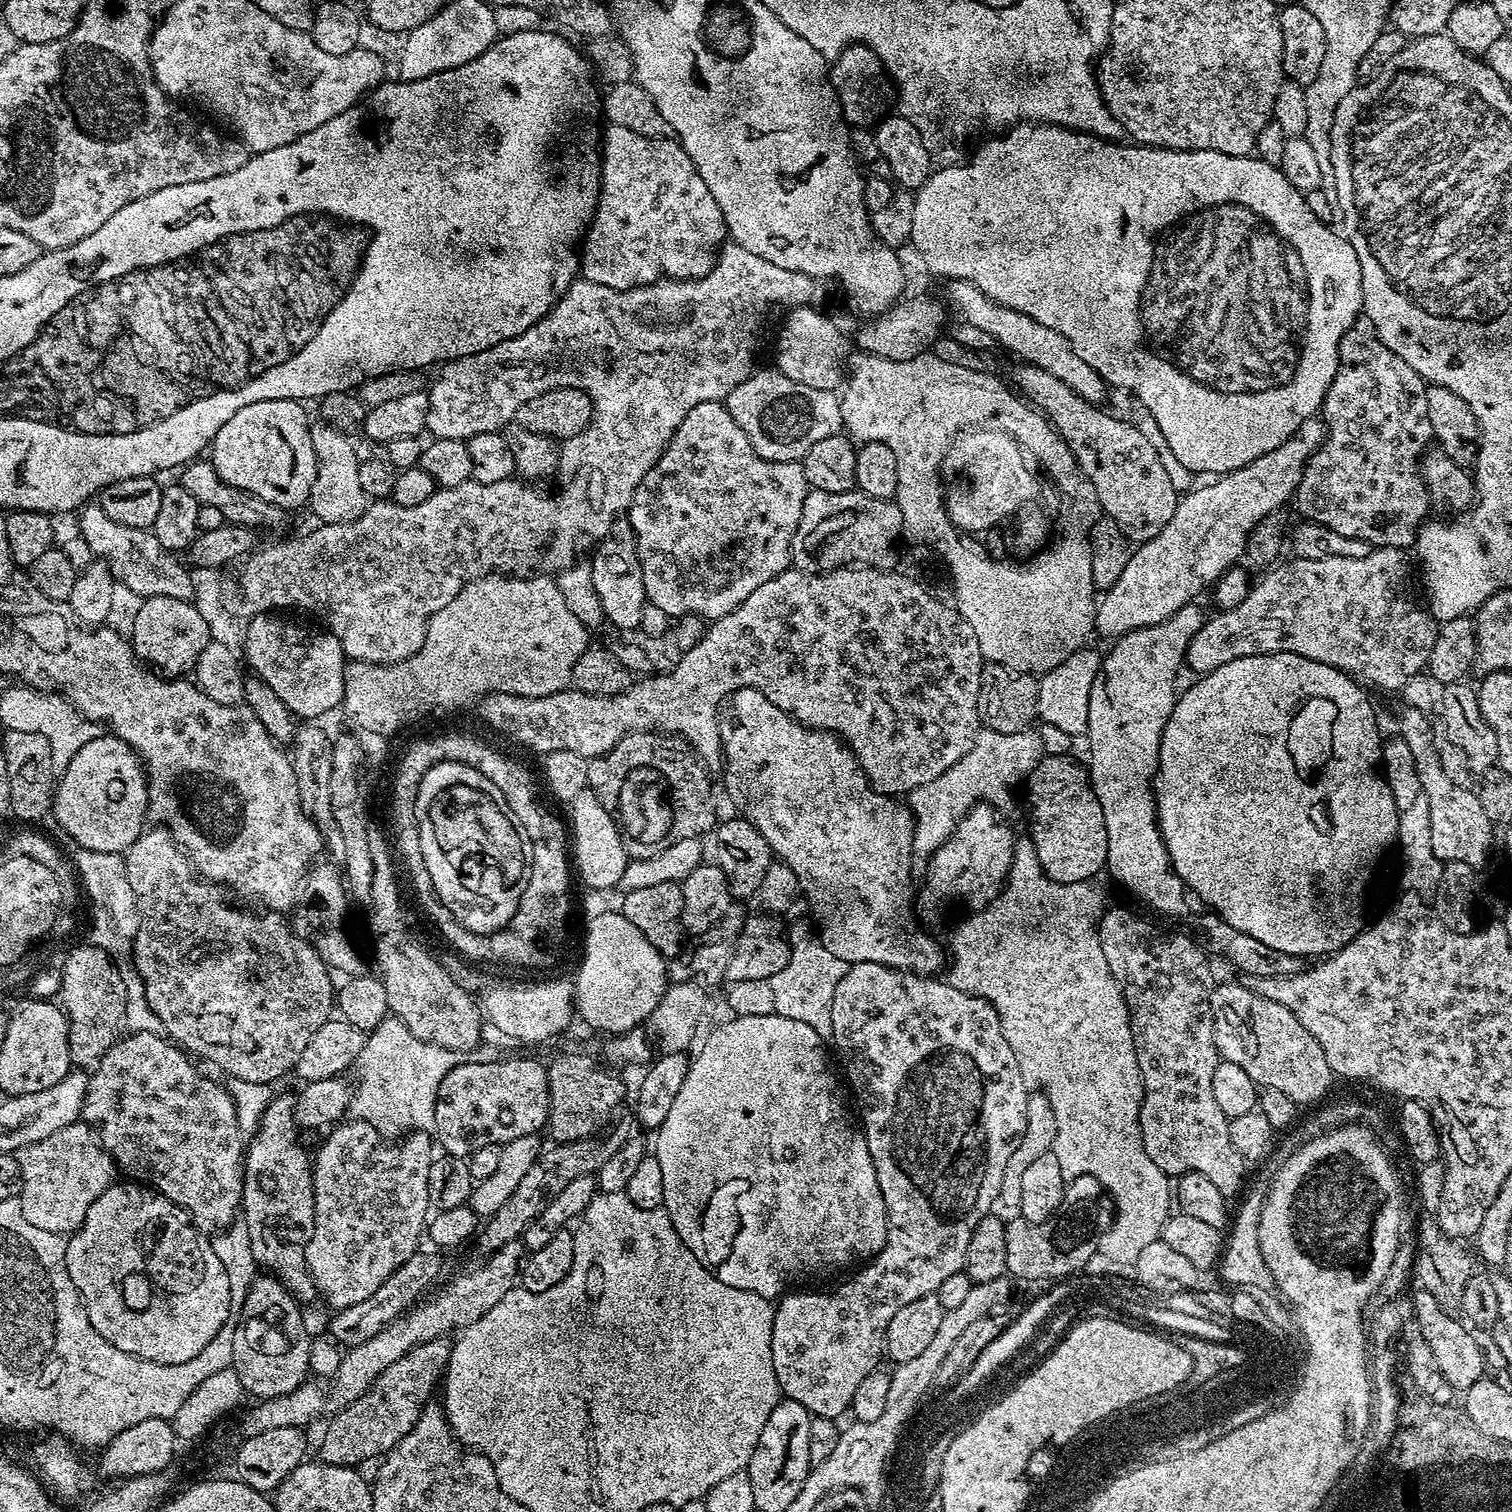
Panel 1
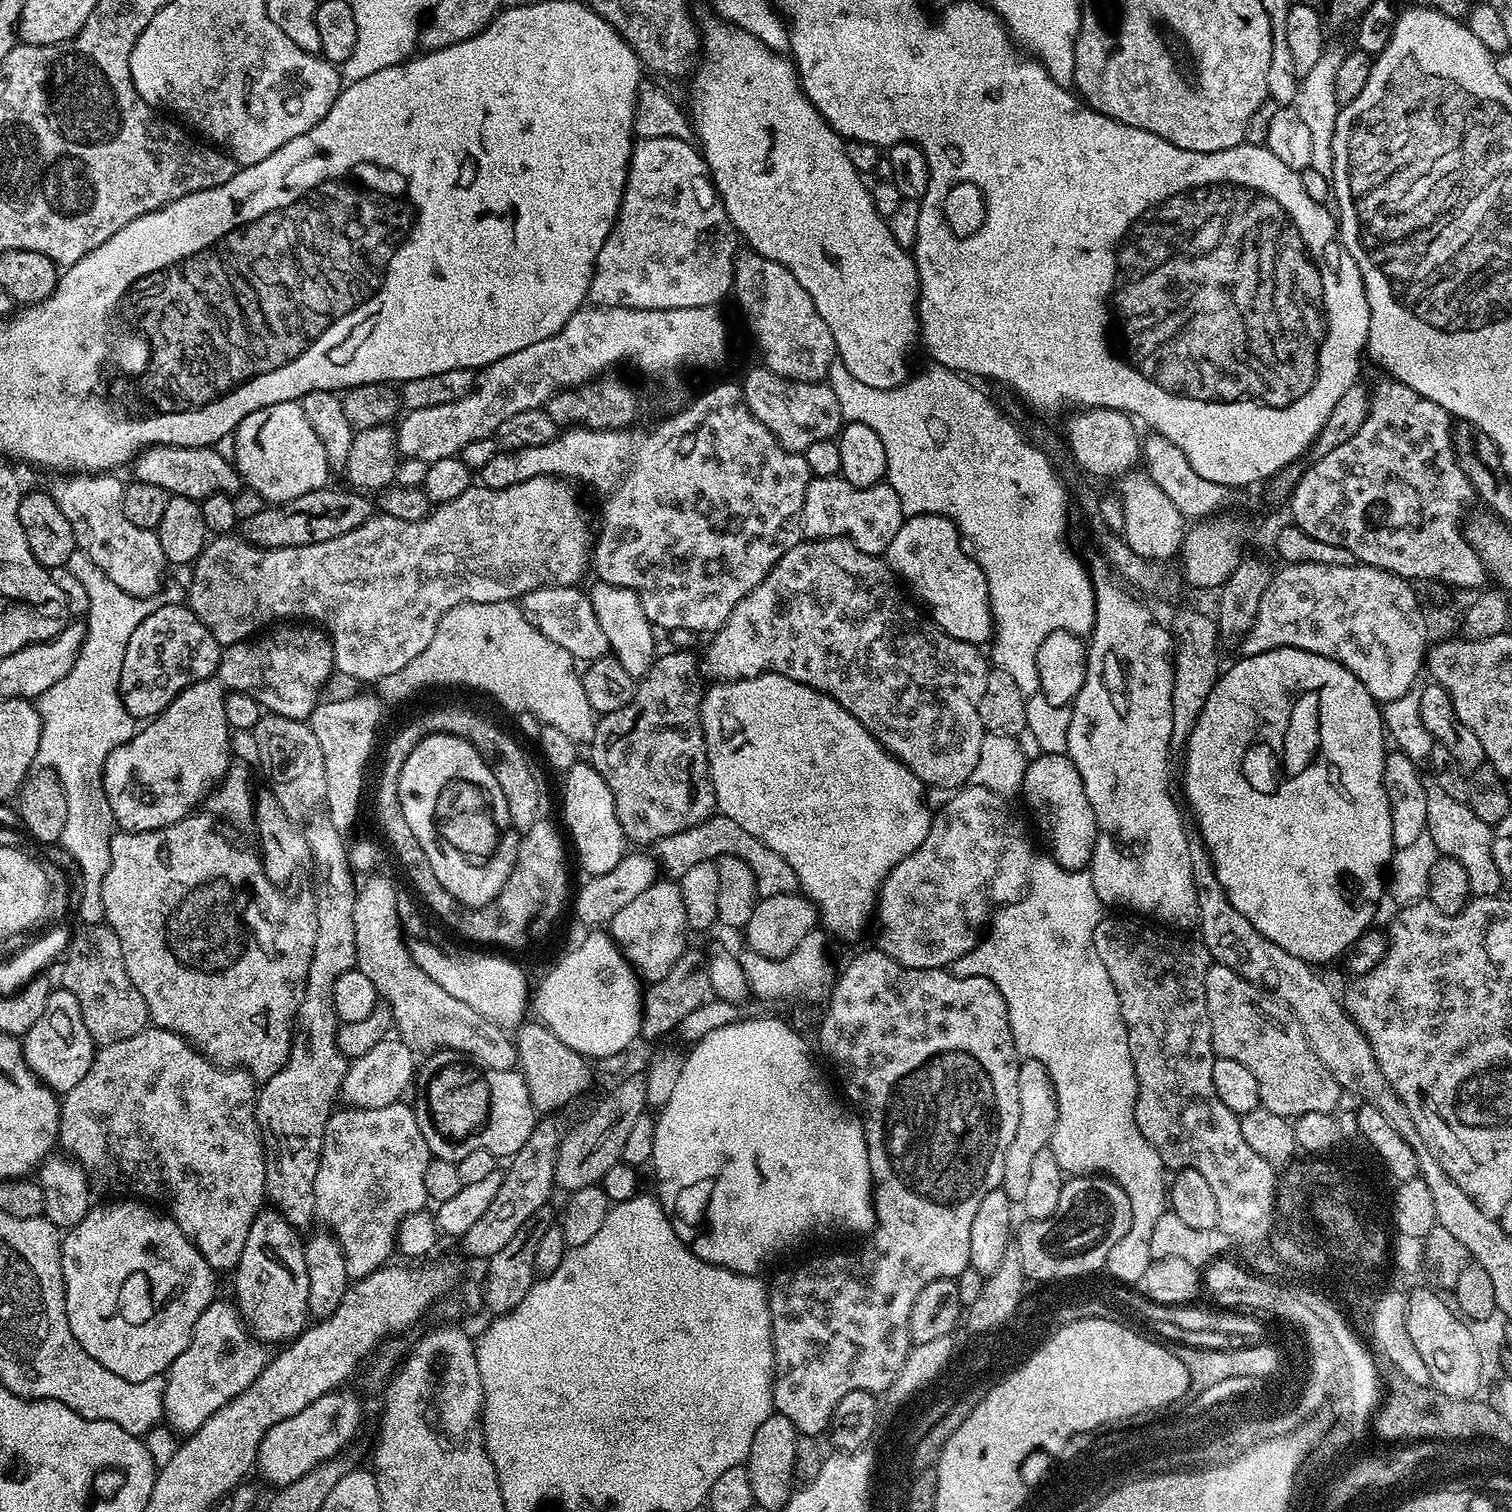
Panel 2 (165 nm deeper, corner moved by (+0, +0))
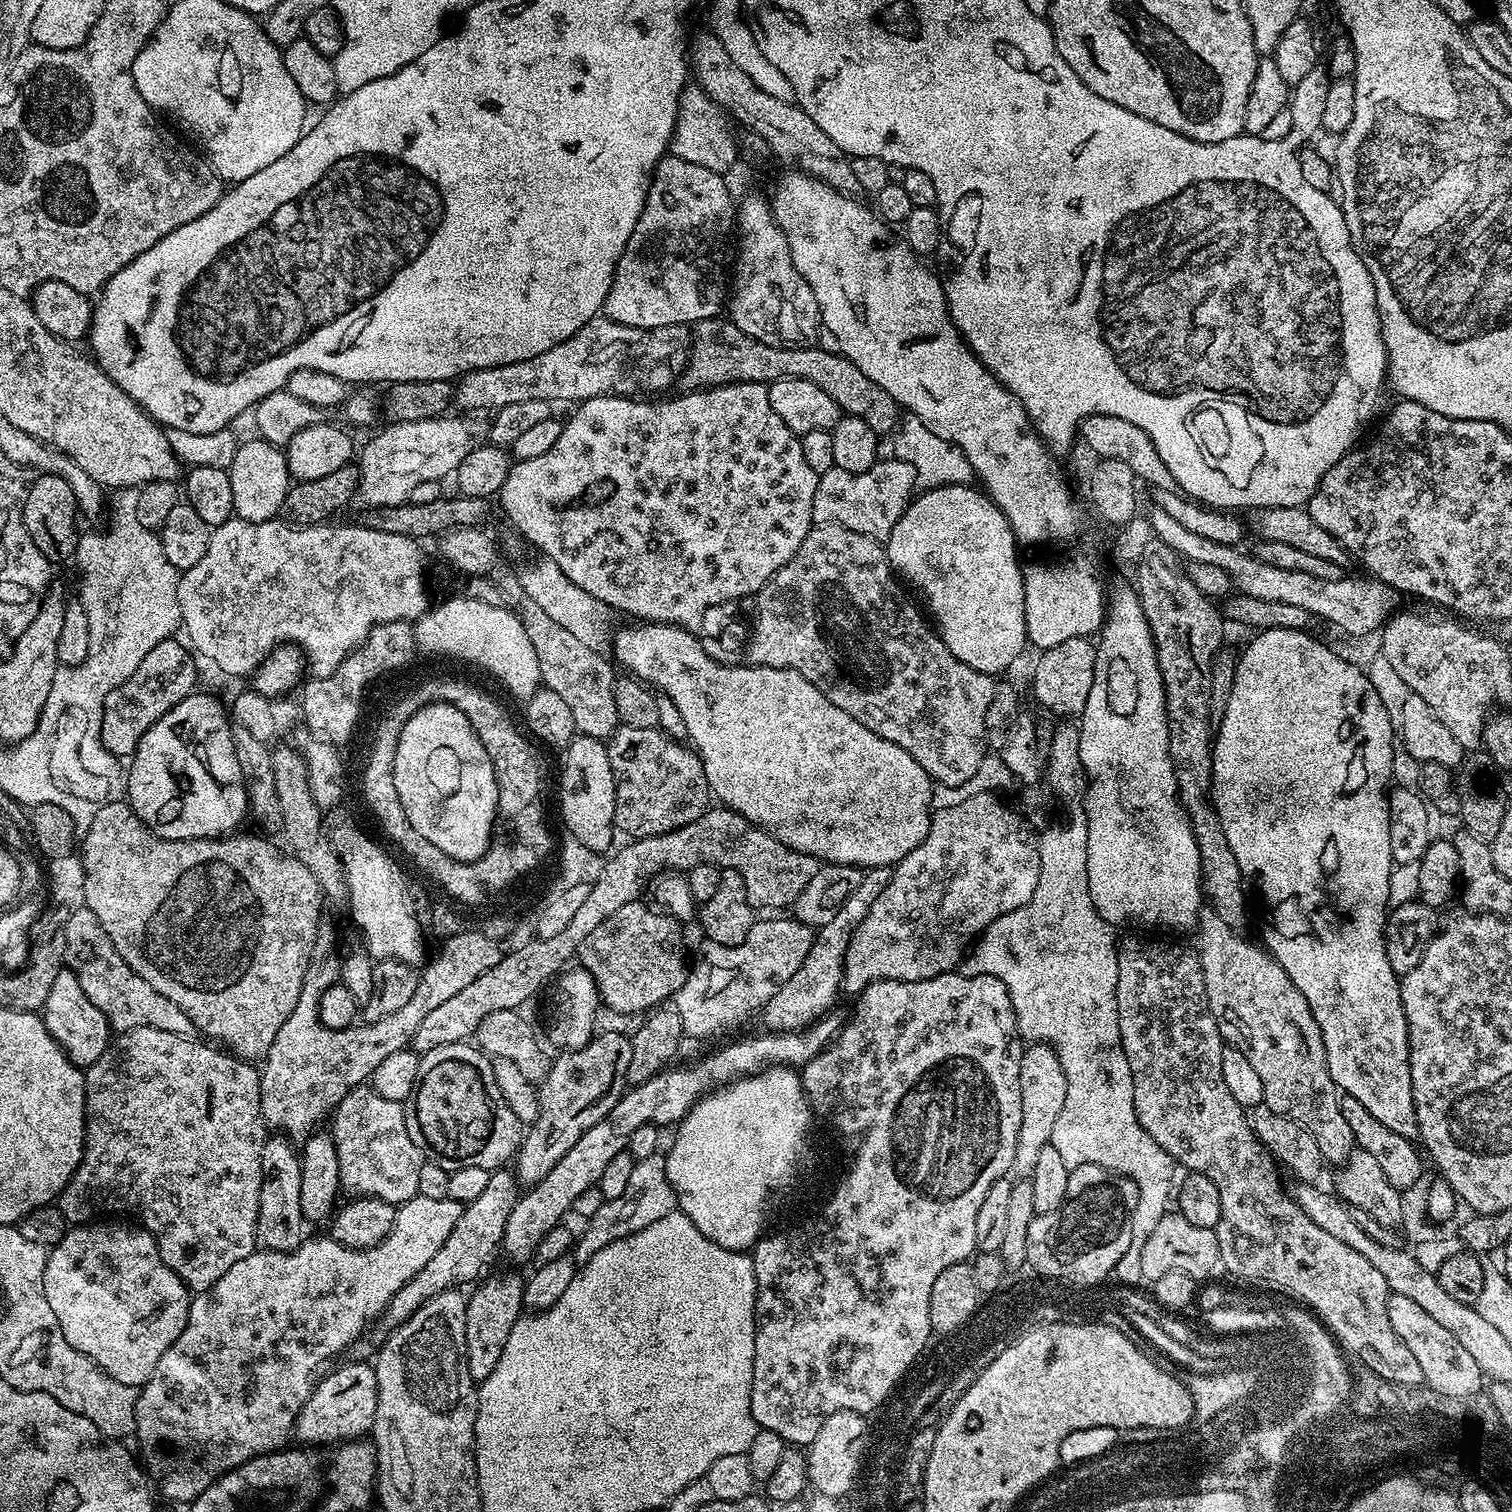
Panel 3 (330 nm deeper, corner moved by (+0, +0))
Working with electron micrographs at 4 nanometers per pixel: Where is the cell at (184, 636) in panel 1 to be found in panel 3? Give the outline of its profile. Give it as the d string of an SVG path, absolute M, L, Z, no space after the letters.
M173 638L158 642L158 646L154 646L154 650L150 650L142 662L138 662L138 670L134 670L134 674L130 674L130 678L126 678L126 682L122 682L122 686L115 688L106 698L100 737L106 750L110 750L110 754L117 758L131 757L146 730L150 730L150 726L154 726L162 714L178 706L178 702L193 695L195 688L192 687L196 684L193 653L178 641Z

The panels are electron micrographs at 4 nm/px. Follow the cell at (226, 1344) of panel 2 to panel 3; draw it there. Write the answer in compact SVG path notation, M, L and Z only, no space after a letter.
M417 1194L405 1204L397 1207L396 1221L390 1234L382 1242L375 1244L373 1248L347 1248L331 1238L325 1238L325 1240L308 1238L292 1252L257 1250L251 1252L246 1258L242 1258L242 1262L234 1262L234 1266L230 1266L230 1270L226 1270L226 1274L222 1274L222 1278L218 1278L214 1286L210 1286L205 1292L195 1293L188 1305L186 1330L182 1330L182 1334L178 1334L176 1341L164 1351L162 1358L158 1358L158 1366L154 1366L154 1374L150 1374L150 1378L139 1389L136 1398L134 1440L140 1443L141 1457L139 1456L139 1459L155 1491L157 1493L160 1491L168 1500L191 1502L197 1496L202 1495L219 1476L225 1476L231 1468L242 1466L247 1460L253 1460L255 1456L265 1456L267 1452L281 1451L293 1435L296 1419L302 1406L310 1398L322 1373L333 1363L331 1360L339 1352L347 1353L352 1345L367 1333L364 1331L367 1330L371 1320L379 1321L383 1317L384 1310L394 1298L394 1294L398 1294L398 1290L402 1290L402 1286L406 1286L406 1282L410 1282L410 1278L414 1278L426 1266L426 1262L430 1262L430 1258L438 1254L438 1250L442 1250L446 1238L450 1238L454 1226L458 1226L463 1213L464 1205L456 1200L426 1198Z

